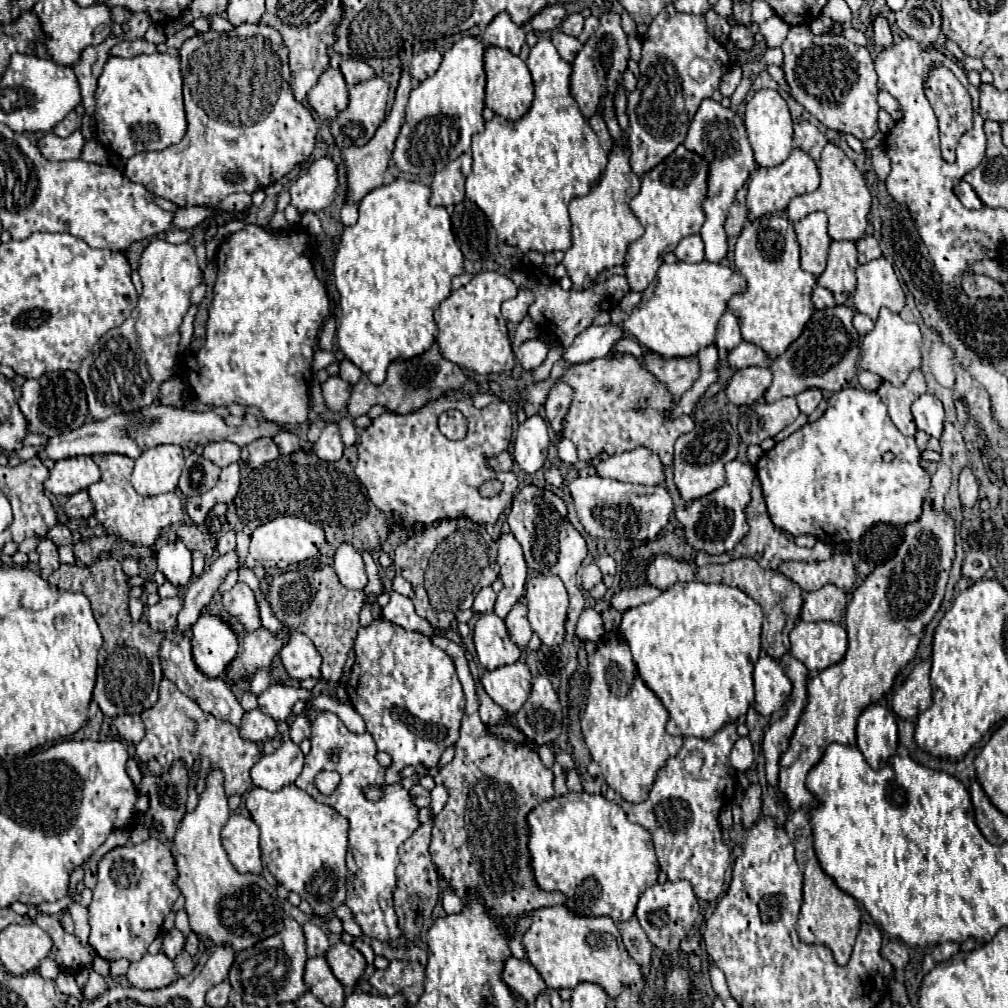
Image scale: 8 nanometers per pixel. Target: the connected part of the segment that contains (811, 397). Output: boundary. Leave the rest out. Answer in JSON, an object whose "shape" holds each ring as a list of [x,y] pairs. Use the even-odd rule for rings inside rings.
{"shape":[[[806,389],[796,397],[796,401],[798,401],[800,411],[804,415],[810,415],[818,407],[818,403],[822,401],[822,391],[820,389]]]}

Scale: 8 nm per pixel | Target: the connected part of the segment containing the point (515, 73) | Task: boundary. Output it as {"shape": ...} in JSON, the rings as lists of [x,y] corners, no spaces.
{"shape":[[[488,47],[484,53],[484,69],[486,69],[486,107],[490,107],[496,115],[502,115],[510,121],[518,121],[530,109],[534,101],[534,85],[526,63],[518,57],[508,53],[508,49]]]}

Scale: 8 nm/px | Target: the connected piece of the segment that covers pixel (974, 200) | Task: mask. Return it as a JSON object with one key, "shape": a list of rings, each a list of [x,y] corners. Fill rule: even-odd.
{"shape":[[[960,181],[956,187],[954,187],[954,193],[956,197],[962,201],[962,205],[966,209],[980,209],[984,207],[984,203],[980,201],[980,197],[976,195],[976,191],[966,183],[966,181]]]}

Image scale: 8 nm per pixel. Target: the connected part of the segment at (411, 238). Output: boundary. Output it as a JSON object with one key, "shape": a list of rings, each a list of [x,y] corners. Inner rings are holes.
{"shape":[[[396,179],[390,185],[372,189],[358,205],[356,225],[344,229],[342,245],[334,259],[334,283],[342,309],[336,333],[338,347],[376,385],[386,379],[386,369],[392,361],[410,359],[430,349],[438,335],[434,311],[450,295],[450,279],[464,273],[464,257],[456,245],[450,215],[444,207],[432,207],[428,201],[430,187],[418,181]]]}

